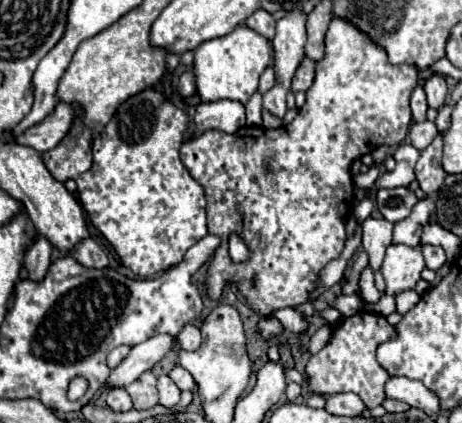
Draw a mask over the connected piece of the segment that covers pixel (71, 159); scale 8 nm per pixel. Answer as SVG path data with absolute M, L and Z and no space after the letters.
M67 132L67 136L55 146L53 150L47 150L41 154L47 170L59 180L65 182L69 178L77 178L83 172L91 168L91 158L89 158L89 146L85 140L77 140L73 132Z

